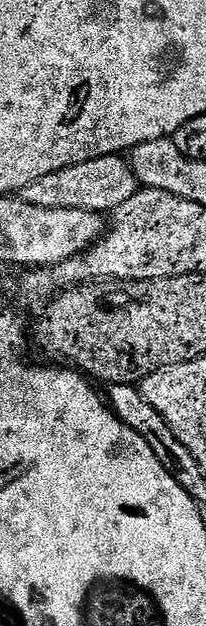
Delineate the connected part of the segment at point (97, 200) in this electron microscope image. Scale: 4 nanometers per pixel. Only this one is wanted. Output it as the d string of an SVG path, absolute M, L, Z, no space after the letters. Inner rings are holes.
M109 154L84 164L40 176L26 189L21 191L21 201L48 210L93 210L95 212L113 212L124 200L128 200L140 189L138 178L130 170L125 157Z

